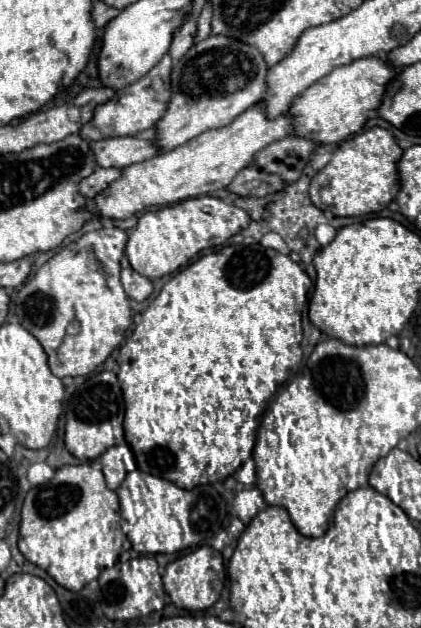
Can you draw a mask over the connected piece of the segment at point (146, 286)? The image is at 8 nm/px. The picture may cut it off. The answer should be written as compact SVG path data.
M131 267L127 269L121 269L121 283L123 283L123 289L125 293L135 299L135 301L143 301L147 299L151 293L153 293L153 285L147 277L135 273Z

